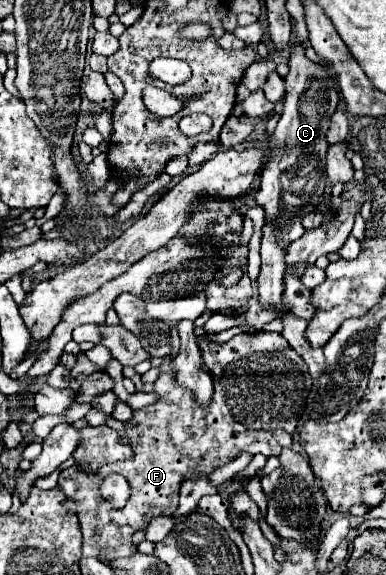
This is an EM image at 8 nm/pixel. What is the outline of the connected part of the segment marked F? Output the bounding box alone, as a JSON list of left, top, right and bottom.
[58,333,312,559]

